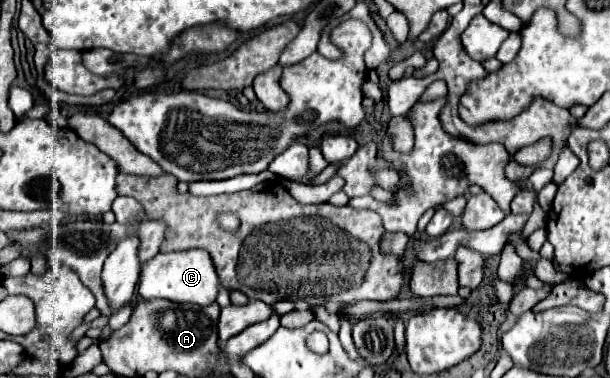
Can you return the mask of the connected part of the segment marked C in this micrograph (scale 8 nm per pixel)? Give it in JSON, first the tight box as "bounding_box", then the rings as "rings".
{"bounding_box":[138,250,218,304],"rings":[[[184,250],[184,252],[170,252],[170,254],[156,254],[148,264],[144,264],[144,272],[140,274],[138,294],[146,300],[152,298],[166,298],[172,302],[190,302],[190,304],[210,304],[216,300],[218,294],[218,276],[212,268],[212,260],[204,250]]]}

